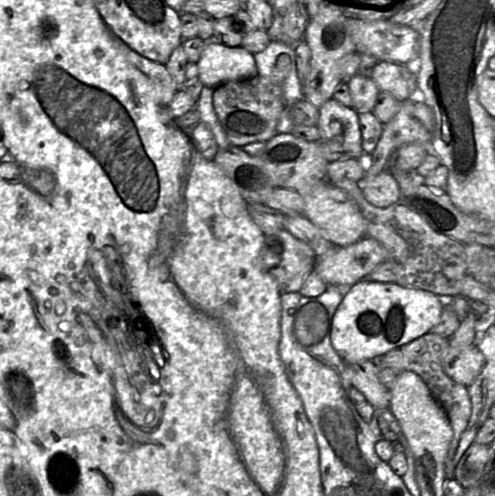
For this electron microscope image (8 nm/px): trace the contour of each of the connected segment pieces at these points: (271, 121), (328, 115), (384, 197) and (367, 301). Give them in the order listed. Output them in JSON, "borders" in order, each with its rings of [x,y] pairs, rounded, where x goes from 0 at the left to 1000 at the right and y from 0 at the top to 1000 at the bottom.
{"borders":[[[[568,109],[545,155],[463,163],[430,179],[430,214],[465,292],[491,296],[517,286],[539,286],[560,270],[560,250],[578,220],[568,167],[588,139],[588,113]]],[[[675,198],[659,204],[642,222],[640,256],[648,280],[689,288],[717,321],[733,323],[725,228],[713,216],[699,216]]],[[[786,341],[754,357],[733,357],[721,371],[737,401],[760,417],[776,419],[806,407],[808,379]]],[[[729,565],[703,581],[673,635],[669,694],[699,732],[752,726],[867,671],[889,645],[897,607],[861,585]]]]}

